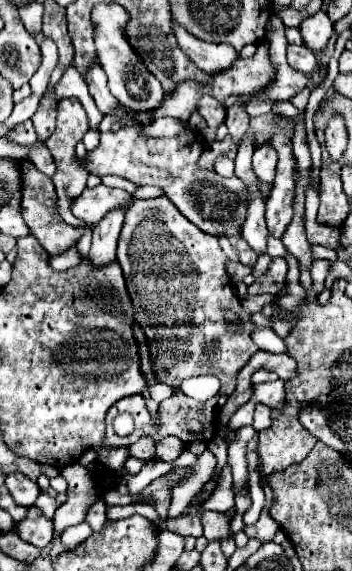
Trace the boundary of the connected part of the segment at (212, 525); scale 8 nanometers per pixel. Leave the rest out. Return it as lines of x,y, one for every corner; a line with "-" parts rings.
187,506
187,512
189,514
195,514
199,512
201,514
201,520
203,520
203,536
207,540
221,540
223,536
227,536
229,532
229,522
235,514
229,512
229,516
221,514
221,512
211,512
211,510
199,510
199,506

